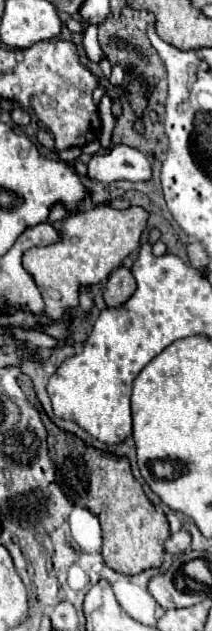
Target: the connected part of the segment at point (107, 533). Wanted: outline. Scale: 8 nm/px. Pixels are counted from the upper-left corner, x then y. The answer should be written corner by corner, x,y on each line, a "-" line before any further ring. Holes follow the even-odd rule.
63,431
63,437
55,437
55,441
59,441
59,445
55,445
55,457
59,457
59,485
73,503
89,509
99,517
105,563
125,575
135,575
149,567
161,567
165,551
163,543
171,535
169,523
165,513
147,499
141,483
131,473
127,457
115,457
87,447
79,437
67,431
-
69,467
83,471
61,471

